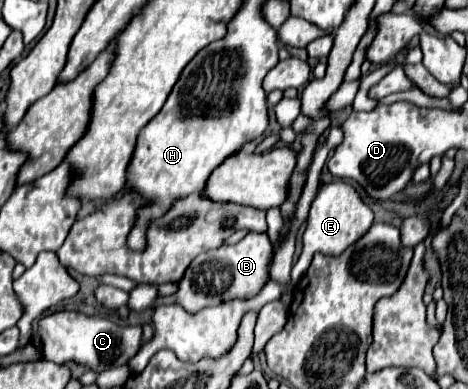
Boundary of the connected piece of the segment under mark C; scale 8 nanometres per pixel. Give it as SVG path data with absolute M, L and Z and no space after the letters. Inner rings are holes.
M56 311L48 313L38 323L38 335L42 341L44 359L54 363L78 361L94 371L104 371L108 365L126 365L126 361L138 351L142 327L120 327L106 317L88 317L76 311Z

